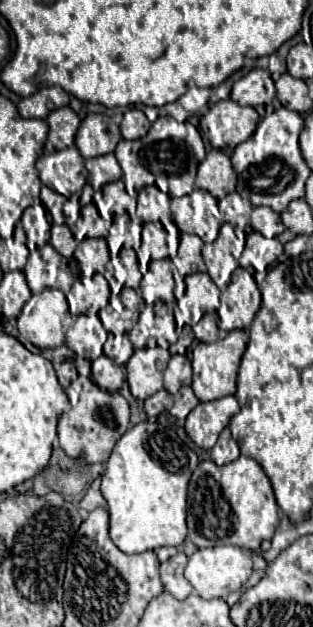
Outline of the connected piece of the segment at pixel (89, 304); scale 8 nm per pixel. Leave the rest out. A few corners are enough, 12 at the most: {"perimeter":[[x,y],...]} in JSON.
{"perimeter":[[97,272],[91,278],[80,273],[66,294],[75,320],[81,314],[97,314],[108,305],[110,287]]}

